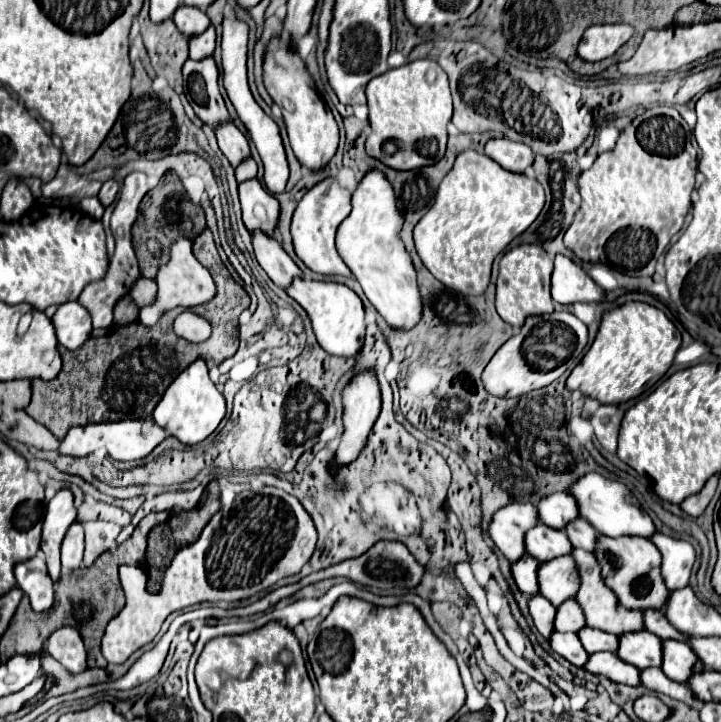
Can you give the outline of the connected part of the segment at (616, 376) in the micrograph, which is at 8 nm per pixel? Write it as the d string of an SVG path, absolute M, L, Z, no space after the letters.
M631 301L605 311L603 315L591 349L567 379L567 389L579 389L583 395L597 399L599 403L625 403L651 391L667 373L681 345L681 335L667 315L649 303Z

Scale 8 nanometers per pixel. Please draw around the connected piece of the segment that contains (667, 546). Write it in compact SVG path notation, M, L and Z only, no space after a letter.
M655 533L651 541L657 545L657 549L663 555L661 563L661 573L667 583L667 587L673 589L683 589L689 587L689 579L693 573L695 565L695 549L689 541L683 539L673 539L663 533Z

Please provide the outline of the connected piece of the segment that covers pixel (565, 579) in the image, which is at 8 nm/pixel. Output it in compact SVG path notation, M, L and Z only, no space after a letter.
M571 555L557 557L553 561L541 563L539 567L539 593L547 597L555 607L569 597L577 599L577 589L581 587L579 583L581 579Z

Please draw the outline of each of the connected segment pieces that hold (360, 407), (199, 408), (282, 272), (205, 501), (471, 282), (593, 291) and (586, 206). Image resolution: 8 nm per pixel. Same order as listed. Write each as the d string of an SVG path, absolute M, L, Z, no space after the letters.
M359 373L343 391L345 433L333 459L333 465L351 463L363 449L367 435L381 409L381 393L373 373Z
M197 359L193 365L189 365L189 369L185 369L179 375L179 379L175 379L167 387L165 395L161 397L161 401L157 403L157 407L153 411L155 423L161 425L169 435L177 437L185 445L195 445L195 443L201 443L203 439L207 439L217 429L223 415L225 415L225 399L217 391L215 383L209 379L207 365L201 359Z
M257 231L253 235L253 249L259 265L279 289L285 291L289 289L295 277L303 277L303 271L295 265L295 261L283 251L283 247L275 239Z
M211 481L211 483L207 485L207 489L205 489L205 493L203 493L199 505L197 505L195 509L175 513L175 515L171 515L165 523L159 523L159 525L155 525L155 527L151 529L151 533L149 533L149 549L147 549L147 561L149 561L149 563L147 563L147 577L149 577L147 589L149 589L149 593L159 593L159 591L161 591L161 577L165 575L165 569L171 565L173 553L175 553L179 547L197 541L197 537L201 535L203 527L205 527L205 525L209 523L209 519L221 509L221 499L219 499L219 497L221 497L219 483L217 483L217 481Z
M463 151L441 181L433 207L415 225L417 253L445 287L465 295L481 295L489 285L493 259L535 221L543 203L545 193L537 179L525 173L515 175L485 153Z
M557 255L551 279L551 295L557 303L569 305L577 301L601 301L603 289L591 281L591 277L569 257Z
M661 107L647 109L631 127L621 131L621 137L611 151L601 153L595 163L579 175L579 193L583 203L565 233L565 247L581 261L615 265L617 271L633 277L653 275L655 263L664 254L671 237L683 227L691 205L691 193L695 189L697 151L691 145L687 123L681 121L679 115L673 119L665 113L667 111L661 111Z

